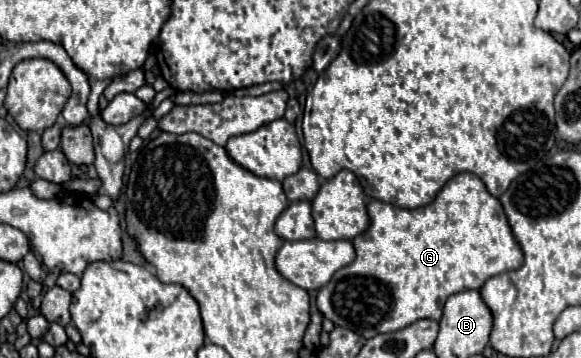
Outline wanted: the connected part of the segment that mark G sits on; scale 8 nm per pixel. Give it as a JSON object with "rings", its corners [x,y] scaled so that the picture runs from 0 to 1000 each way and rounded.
{"rings":[[[809,480],[785,486],[771,503],[737,575],[702,587],[657,559],[640,559],[633,570],[633,598],[640,615],[633,654],[627,648],[606,670],[613,726],[585,749],[571,782],[551,804],[544,832],[544,855],[558,888],[571,894],[578,911],[609,922],[627,944],[692,922],[723,888],[757,894],[771,827],[795,810],[826,810],[840,777],[892,754],[902,737],[902,709],[874,631],[861,559],[850,553],[833,508]]]}

